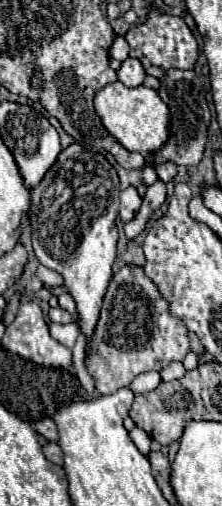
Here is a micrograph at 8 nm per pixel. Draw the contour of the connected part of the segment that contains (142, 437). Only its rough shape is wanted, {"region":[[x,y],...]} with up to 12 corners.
{"region":[[133,428],[129,432],[135,446],[141,454],[149,454],[151,436],[141,430]]}

